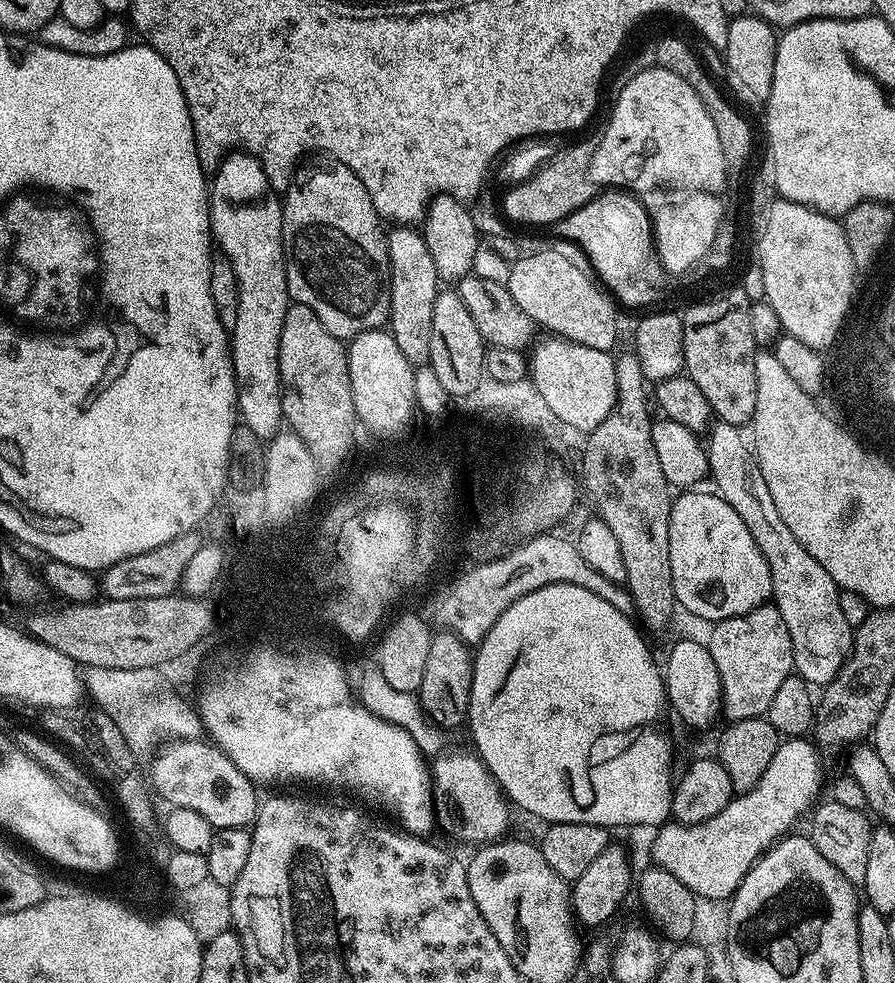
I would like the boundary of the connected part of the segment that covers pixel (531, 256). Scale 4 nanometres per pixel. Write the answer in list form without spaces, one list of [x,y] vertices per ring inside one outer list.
[[[548,246],[545,252],[529,251],[520,260],[511,261],[507,288],[534,324],[553,337],[603,352],[615,349],[617,305],[613,297],[592,276],[581,274],[569,260],[562,258],[555,247]]]

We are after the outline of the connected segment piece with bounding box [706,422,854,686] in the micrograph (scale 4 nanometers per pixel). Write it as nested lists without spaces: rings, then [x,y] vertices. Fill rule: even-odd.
[[[716,422],[711,425],[710,435],[706,440],[708,450],[708,475],[714,485],[714,491],[734,509],[734,514],[742,518],[746,530],[750,530],[750,538],[762,550],[762,558],[770,566],[770,578],[772,579],[772,595],[777,610],[782,614],[782,622],[786,622],[786,630],[790,630],[790,642],[792,643],[792,662],[800,679],[807,680],[809,685],[823,686],[830,683],[838,674],[838,670],[844,668],[848,655],[852,652],[852,638],[854,630],[850,622],[842,615],[840,605],[841,589],[836,587],[834,578],[826,574],[826,570],[810,554],[806,554],[806,546],[790,534],[786,522],[782,522],[782,514],[774,506],[774,497],[770,495],[770,489],[766,486],[766,478],[762,478],[762,470],[756,461],[756,453],[752,451],[749,441],[739,427],[734,424]]]

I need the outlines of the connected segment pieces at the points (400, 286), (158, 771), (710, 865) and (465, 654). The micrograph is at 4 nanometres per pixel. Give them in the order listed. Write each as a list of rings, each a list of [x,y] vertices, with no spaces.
[[[393,227],[387,237],[392,283],[387,327],[394,342],[398,342],[398,350],[406,354],[408,361],[414,366],[424,366],[429,363],[430,338],[434,330],[434,302],[438,291],[434,258],[430,258],[430,250],[423,235],[411,227]]]
[[[176,738],[171,742],[172,748],[164,748],[152,760],[152,772],[150,770],[150,784],[155,795],[165,800],[165,805],[174,808],[186,808],[198,810],[206,822],[212,824],[213,829],[221,828],[248,828],[255,821],[258,799],[256,800],[257,785],[249,780],[248,776],[230,762],[225,752],[220,751],[215,744],[205,742],[200,738],[181,739]]]
[[[785,739],[778,746],[770,766],[766,766],[762,778],[758,778],[758,786],[754,786],[754,790],[749,792],[733,795],[732,801],[721,812],[714,814],[714,818],[706,818],[706,822],[697,824],[665,823],[650,843],[651,863],[655,867],[670,870],[670,874],[674,874],[678,882],[686,882],[686,886],[696,896],[731,901],[752,865],[791,829],[788,827],[799,818],[817,794],[820,786],[820,762],[816,756],[818,757],[818,749],[811,739]]]
[[[440,630],[436,637],[426,644],[426,666],[420,669],[422,682],[418,689],[420,703],[441,729],[456,728],[465,723],[468,703],[472,693],[472,662],[474,652],[455,632]]]

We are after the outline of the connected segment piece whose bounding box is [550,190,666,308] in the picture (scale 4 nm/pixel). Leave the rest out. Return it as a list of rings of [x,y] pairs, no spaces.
[[[624,190],[601,191],[590,202],[551,225],[550,232],[553,232],[553,237],[577,244],[588,255],[588,261],[592,263],[593,273],[598,277],[599,283],[621,305],[624,303],[628,308],[644,308],[647,304],[656,304],[663,298],[666,271],[656,255],[651,218],[636,196]]]

